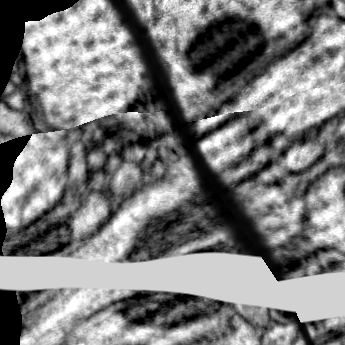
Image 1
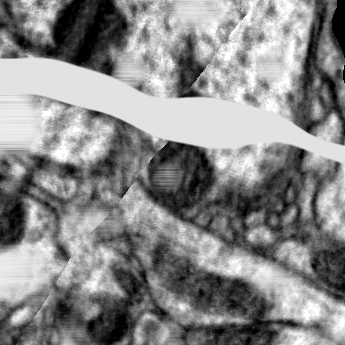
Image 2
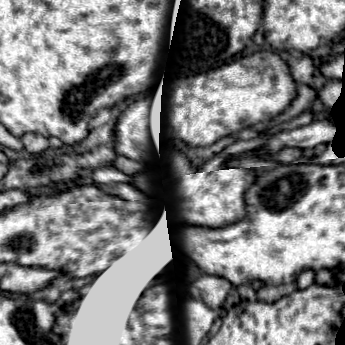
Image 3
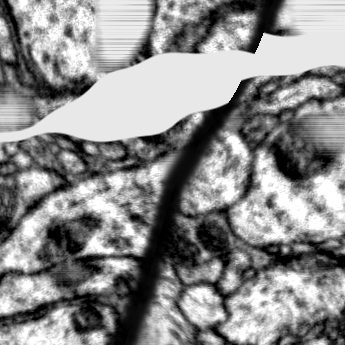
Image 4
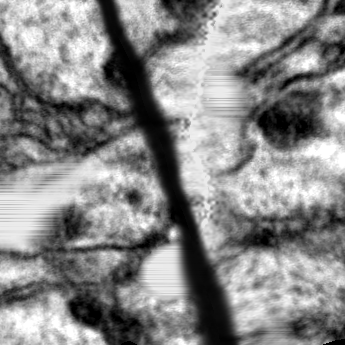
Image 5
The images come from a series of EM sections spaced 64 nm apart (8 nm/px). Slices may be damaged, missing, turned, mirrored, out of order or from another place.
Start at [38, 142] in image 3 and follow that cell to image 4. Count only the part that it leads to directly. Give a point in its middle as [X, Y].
[113, 150]

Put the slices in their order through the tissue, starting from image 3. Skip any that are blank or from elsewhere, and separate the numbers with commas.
3, 5, 4, 2, 1

